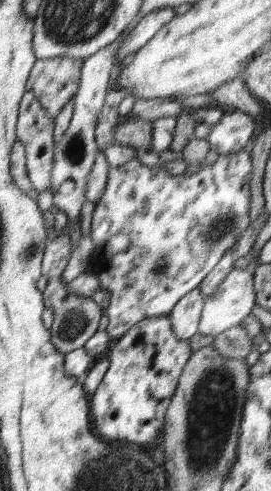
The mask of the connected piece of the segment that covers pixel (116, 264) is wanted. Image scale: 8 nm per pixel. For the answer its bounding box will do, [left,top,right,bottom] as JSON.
[90,148,253,341]

